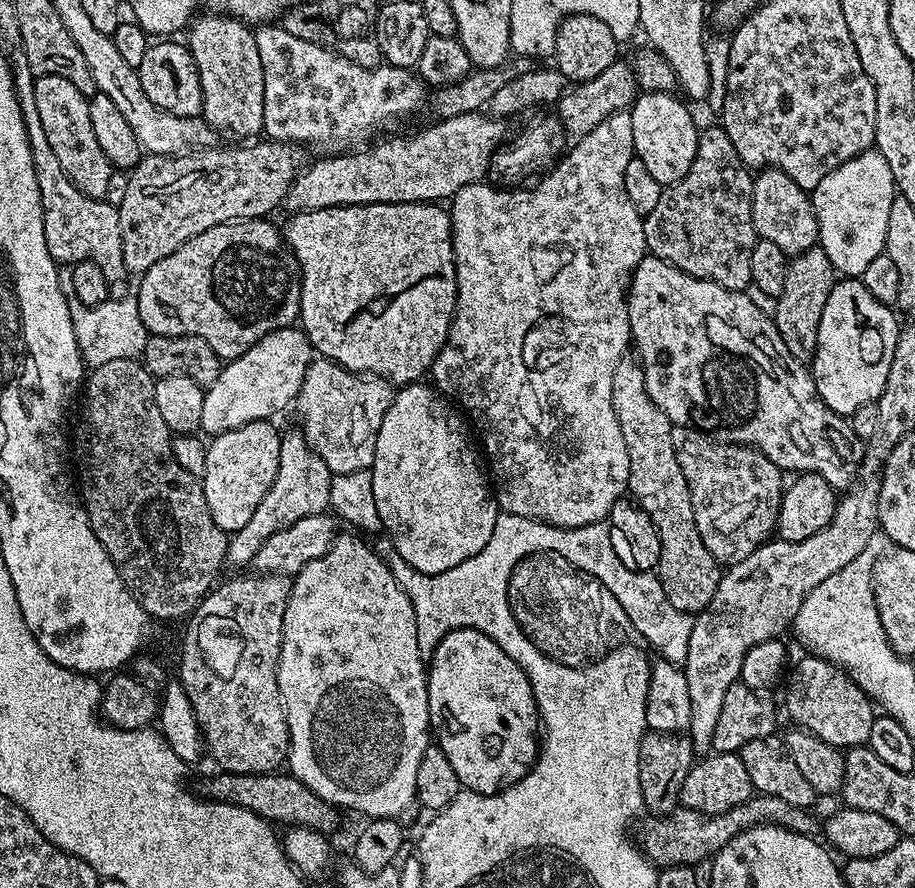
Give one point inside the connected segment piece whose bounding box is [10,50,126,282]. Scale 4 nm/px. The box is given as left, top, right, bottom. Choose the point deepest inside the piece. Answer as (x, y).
(77, 227)

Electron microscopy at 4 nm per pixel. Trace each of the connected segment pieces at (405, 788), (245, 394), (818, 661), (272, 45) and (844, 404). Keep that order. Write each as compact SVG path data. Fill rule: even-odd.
M337 535L331 546L314 562L296 573L292 580L290 598L286 602L284 615L284 641L280 643L278 658L278 690L284 703L284 713L288 723L288 759L286 768L291 775L302 781L307 788L314 790L318 798L337 809L353 808L364 818L396 818L416 800L416 779L418 762L430 747L430 725L428 722L428 674L425 657L420 655L418 646L418 622L414 622L414 606L394 578L394 574L384 564L371 543L367 544L359 535Z
M289 326L266 334L250 350L227 361L221 367L218 378L205 389L201 431L213 436L236 429L246 422L273 419L272 416L295 401L313 358L314 349L302 328Z
M804 654L796 665L791 665L786 676L787 684L788 697L784 704L792 715L793 725L841 750L867 745L874 719L874 704L845 669L831 664L823 656Z
M272 22L257 27L255 34L258 42L258 58L262 58L264 71L262 132L269 140L307 146L309 149L310 147L317 148L320 154L344 154L353 146L360 146L365 141L371 141L373 139L371 132L383 120L396 120L399 116L408 116L411 112L419 110L423 100L425 103L424 84L415 76L417 74L415 71L393 68L391 64L383 62L376 68L358 66L342 58L323 43L294 38L294 34L290 34L284 27Z
M859 278L837 279L826 298L826 310L822 310L822 322L818 322L818 346L810 361L812 381L816 395L831 412L851 418L858 406L875 404L886 386L886 374L890 374L890 362L896 345L897 313L889 305L878 302Z

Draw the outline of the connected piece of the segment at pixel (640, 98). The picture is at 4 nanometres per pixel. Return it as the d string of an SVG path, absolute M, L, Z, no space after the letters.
M640 92L630 108L634 122L632 151L635 159L644 163L647 172L665 186L686 178L686 170L694 166L700 134L687 106L679 95L671 92Z

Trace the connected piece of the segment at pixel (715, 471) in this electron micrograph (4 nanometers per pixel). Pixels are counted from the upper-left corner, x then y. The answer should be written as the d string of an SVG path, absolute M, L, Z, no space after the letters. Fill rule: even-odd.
M691 426L673 427L672 437L676 457L682 466L682 474L686 474L686 482L690 486L694 522L698 522L698 534L702 534L706 550L714 554L714 558L721 566L742 562L776 532L780 499L783 498L786 487L782 469L774 466L774 462L770 462L770 458L766 458L766 454L762 454L757 448L747 448L744 444L721 444L720 441L696 431Z

